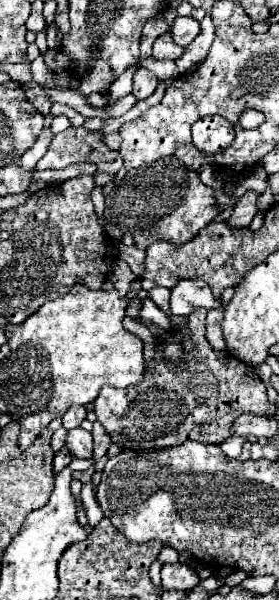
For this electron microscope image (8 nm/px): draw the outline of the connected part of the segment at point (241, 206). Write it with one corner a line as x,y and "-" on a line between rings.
248,190
248,192
242,196
242,200
236,202
234,212
232,212
228,224
230,224
230,226
250,226
254,214
258,212
258,198
260,198
260,196
262,196
260,192

